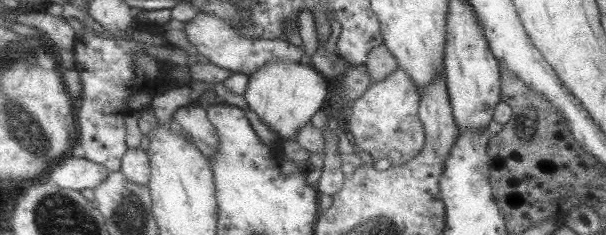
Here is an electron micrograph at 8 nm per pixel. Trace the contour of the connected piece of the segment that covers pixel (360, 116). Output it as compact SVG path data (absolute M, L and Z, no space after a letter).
M398 68L393 74L373 86L349 106L347 132L356 149L367 152L376 162L387 157L391 165L401 165L413 159L423 149L425 129L419 119L420 94L413 80L403 69Z

